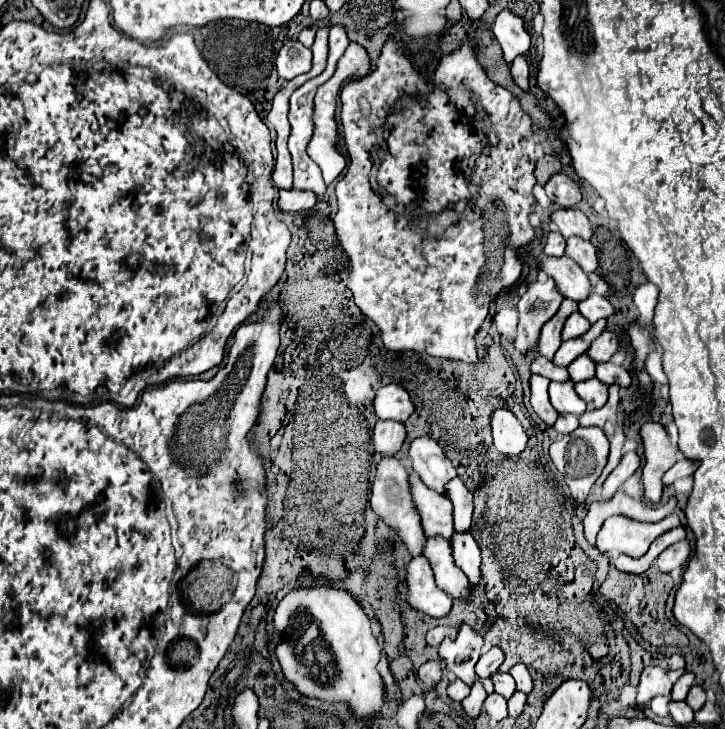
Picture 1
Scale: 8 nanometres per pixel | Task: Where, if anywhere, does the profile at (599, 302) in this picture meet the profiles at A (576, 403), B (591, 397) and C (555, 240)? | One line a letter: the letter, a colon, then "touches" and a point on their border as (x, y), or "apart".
A: apart
B: apart
C: apart

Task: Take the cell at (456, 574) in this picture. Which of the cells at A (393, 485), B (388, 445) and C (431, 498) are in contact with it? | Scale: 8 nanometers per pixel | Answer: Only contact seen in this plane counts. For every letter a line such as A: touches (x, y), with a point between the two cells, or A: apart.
A: touches (424, 545)
B: apart
C: touches (440, 537)

